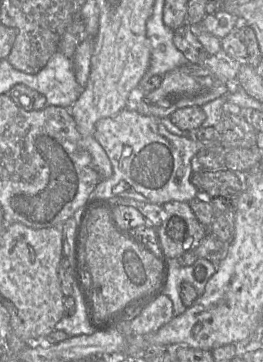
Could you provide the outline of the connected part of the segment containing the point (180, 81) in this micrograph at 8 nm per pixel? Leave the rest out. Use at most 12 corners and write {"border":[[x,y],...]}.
{"border":[[203,66],[166,73],[128,108],[156,118],[226,96]]}

